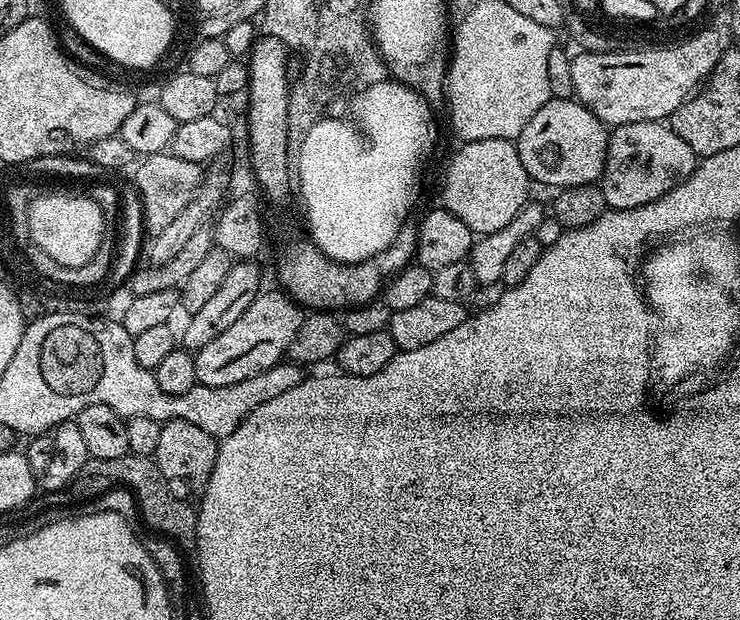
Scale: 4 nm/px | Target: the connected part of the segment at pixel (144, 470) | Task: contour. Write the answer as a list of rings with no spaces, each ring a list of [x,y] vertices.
[[[131,454],[122,458],[106,458],[105,460],[94,460],[89,458],[86,466],[82,466],[81,474],[84,480],[88,476],[108,476],[108,486],[119,486],[127,488],[136,499],[139,519],[156,531],[161,537],[175,542],[181,549],[191,549],[196,542],[196,513],[184,500],[175,496],[164,475],[158,470],[155,459],[146,456],[133,456]]]

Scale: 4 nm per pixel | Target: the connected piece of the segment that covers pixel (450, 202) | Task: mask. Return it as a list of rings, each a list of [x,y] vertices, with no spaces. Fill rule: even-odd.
[[[486,138],[469,140],[459,146],[444,176],[442,204],[454,218],[462,218],[477,237],[489,236],[494,230],[502,230],[529,203],[526,166],[522,166],[522,158],[518,158],[518,150],[511,140]]]

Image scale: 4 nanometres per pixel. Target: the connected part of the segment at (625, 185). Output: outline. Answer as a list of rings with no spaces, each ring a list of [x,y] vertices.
[[[643,120],[629,124],[617,124],[609,131],[606,146],[604,172],[598,181],[609,209],[630,210],[646,206],[662,194],[674,190],[690,174],[698,163],[698,157],[678,134],[674,134],[668,122],[663,120]]]

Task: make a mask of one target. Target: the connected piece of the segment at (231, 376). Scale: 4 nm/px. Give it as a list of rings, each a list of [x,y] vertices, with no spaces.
[[[261,291],[246,314],[242,314],[242,318],[234,322],[234,326],[222,330],[222,334],[218,334],[214,342],[206,342],[206,346],[198,349],[195,353],[197,384],[230,386],[285,359],[290,342],[294,342],[300,329],[302,309],[287,292],[275,291]]]

